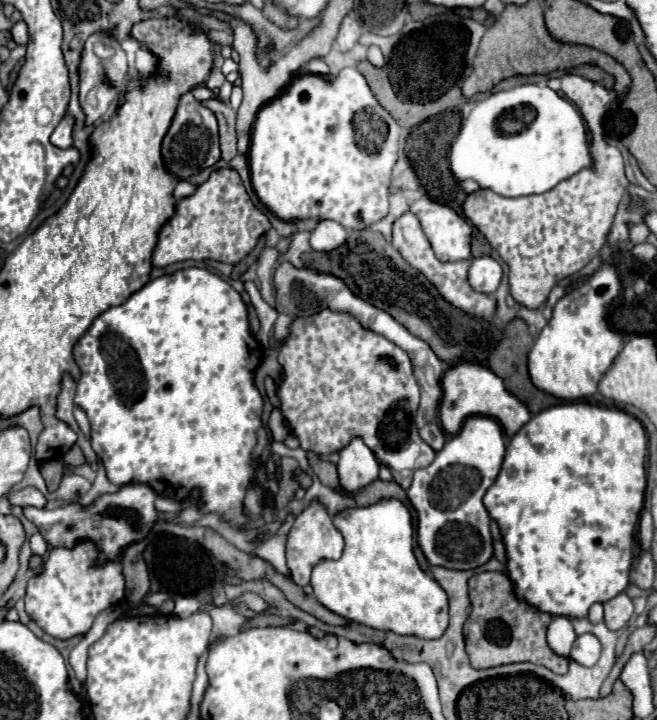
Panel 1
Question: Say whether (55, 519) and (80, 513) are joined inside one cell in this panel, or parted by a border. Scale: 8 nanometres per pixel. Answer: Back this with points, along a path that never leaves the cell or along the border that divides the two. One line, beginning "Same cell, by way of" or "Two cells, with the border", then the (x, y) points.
Same cell, by way of (66, 513)

